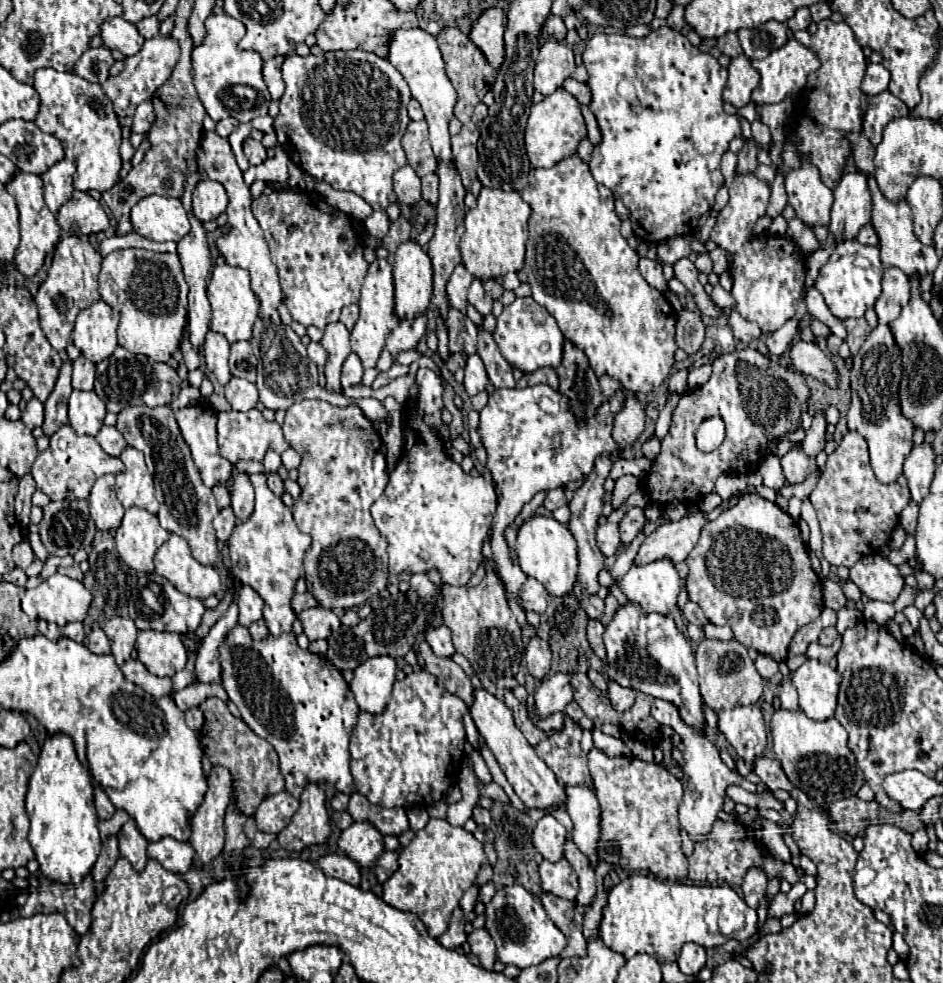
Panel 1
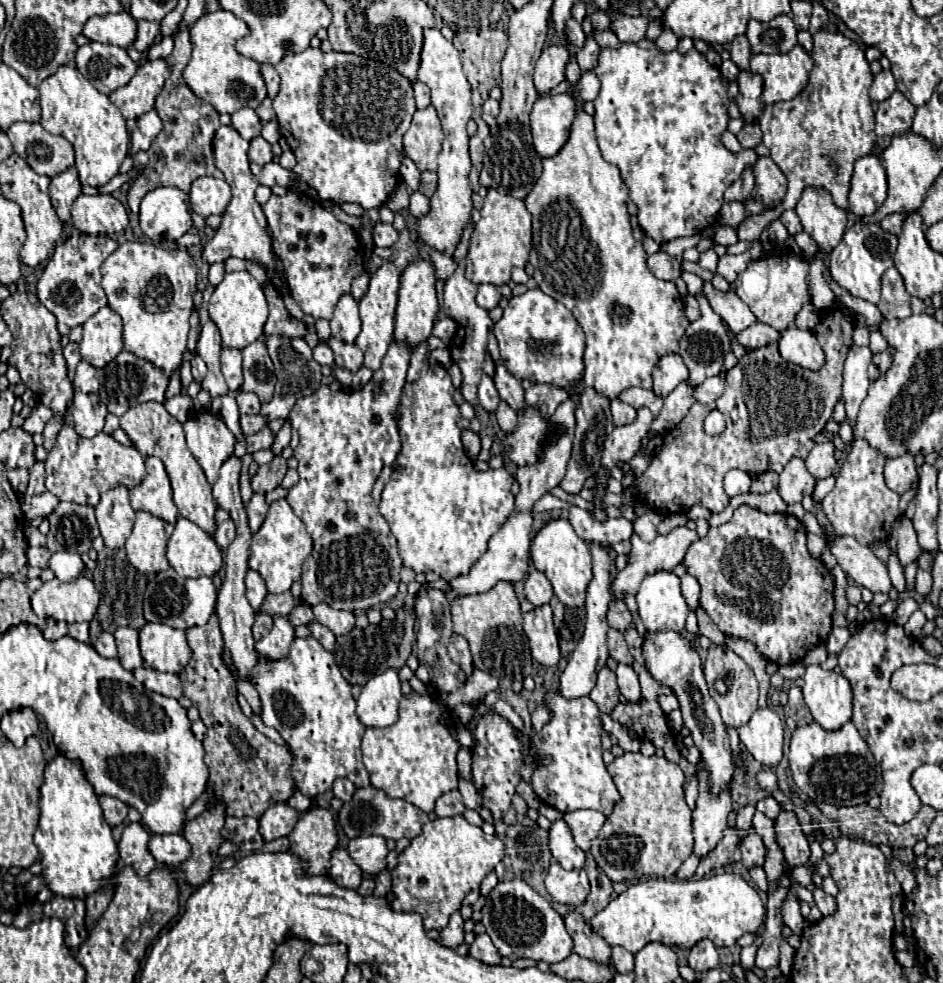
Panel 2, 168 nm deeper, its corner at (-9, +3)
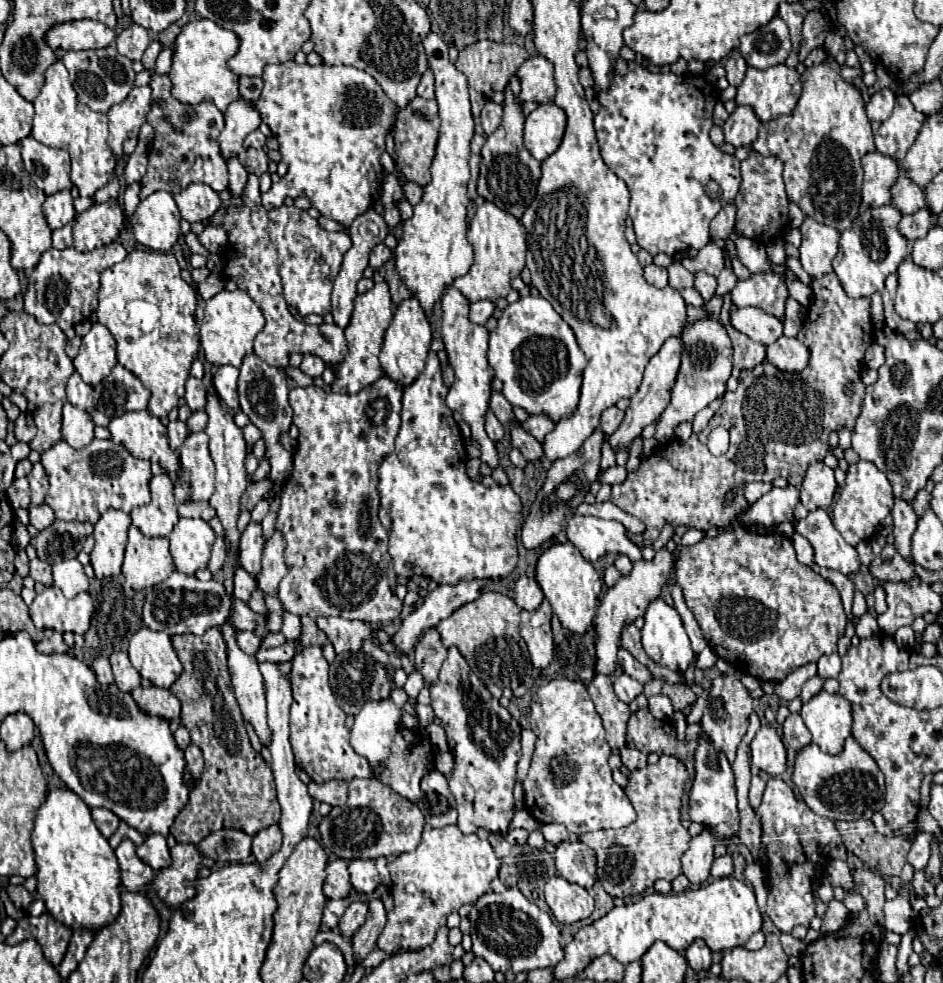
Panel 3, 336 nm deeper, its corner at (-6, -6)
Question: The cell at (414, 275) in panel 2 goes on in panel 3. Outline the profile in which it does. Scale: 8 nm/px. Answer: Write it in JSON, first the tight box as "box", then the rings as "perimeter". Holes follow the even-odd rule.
{"box":[379,298,431,388],"perimeter":[[[413,298],[403,300],[397,306],[395,316],[393,316],[393,320],[385,332],[385,342],[383,342],[383,348],[379,354],[379,362],[381,362],[385,376],[389,376],[401,388],[415,382],[415,378],[425,368],[429,346],[431,346],[431,326],[429,326],[429,320],[425,316],[425,310]]]}

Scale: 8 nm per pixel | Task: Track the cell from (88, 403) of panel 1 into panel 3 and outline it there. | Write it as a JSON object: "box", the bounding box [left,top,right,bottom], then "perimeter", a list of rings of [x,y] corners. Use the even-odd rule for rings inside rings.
{"box":[61,402,95,450],"perimeter":[[[65,402],[61,434],[63,434],[63,440],[71,448],[79,450],[79,448],[87,446],[93,440],[93,428],[95,428],[95,424],[93,424],[91,416],[85,410]]]}

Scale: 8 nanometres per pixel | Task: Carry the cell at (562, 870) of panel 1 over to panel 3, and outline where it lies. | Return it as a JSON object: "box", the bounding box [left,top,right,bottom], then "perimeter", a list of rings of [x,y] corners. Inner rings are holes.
{"box":[545,876,593,924],"perimeter":[[[553,876],[545,884],[545,900],[561,924],[573,924],[589,918],[593,912],[593,898],[587,894],[587,890],[567,882],[565,878]]]}

